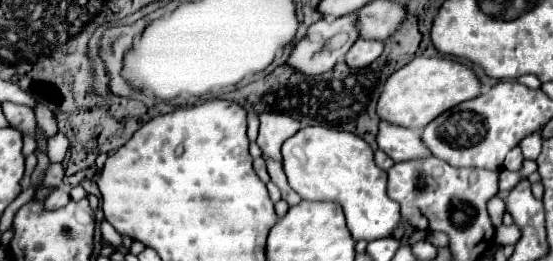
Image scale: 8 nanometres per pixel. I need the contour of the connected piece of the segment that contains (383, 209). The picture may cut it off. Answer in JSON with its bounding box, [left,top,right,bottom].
[283,127,401,241]

